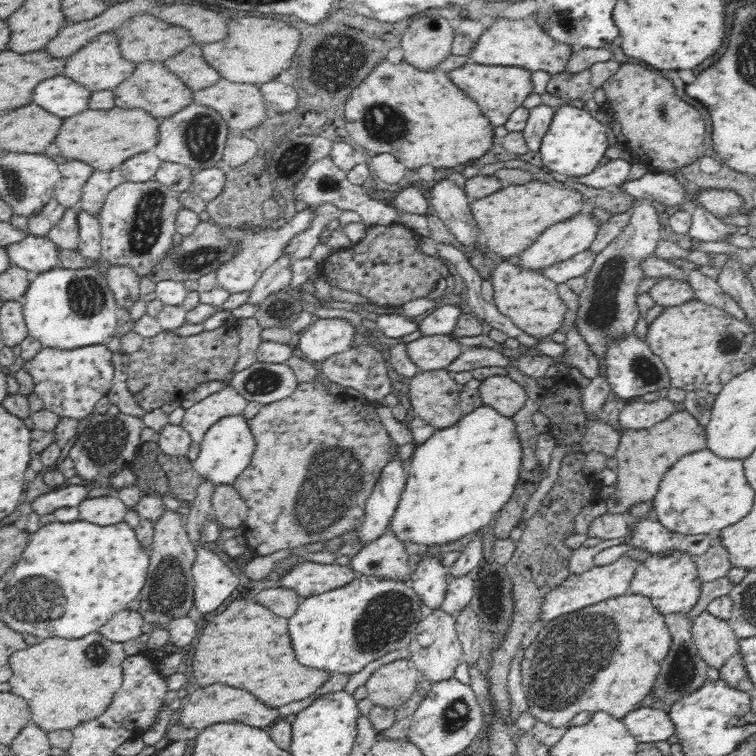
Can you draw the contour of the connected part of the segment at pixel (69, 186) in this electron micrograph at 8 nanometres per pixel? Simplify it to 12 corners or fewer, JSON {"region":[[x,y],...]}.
{"region":[[81,160],[59,163],[55,199],[77,207],[94,169]]}

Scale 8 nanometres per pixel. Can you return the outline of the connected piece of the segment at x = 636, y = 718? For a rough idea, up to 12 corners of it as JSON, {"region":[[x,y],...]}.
{"region":[[646,703],[622,721],[639,743],[675,733],[670,715]]}

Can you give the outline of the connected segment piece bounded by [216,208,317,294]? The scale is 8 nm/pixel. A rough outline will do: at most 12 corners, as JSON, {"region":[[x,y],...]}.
{"region":[[298,212],[273,232],[233,230],[241,249],[216,271],[230,294],[252,290],[281,257],[284,244],[312,224]]}

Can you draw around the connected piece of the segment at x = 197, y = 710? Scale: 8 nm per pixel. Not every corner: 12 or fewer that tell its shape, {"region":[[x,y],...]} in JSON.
{"region":[[222,684],[186,696],[178,724],[206,729],[244,723],[267,729],[278,720],[244,690]]}

